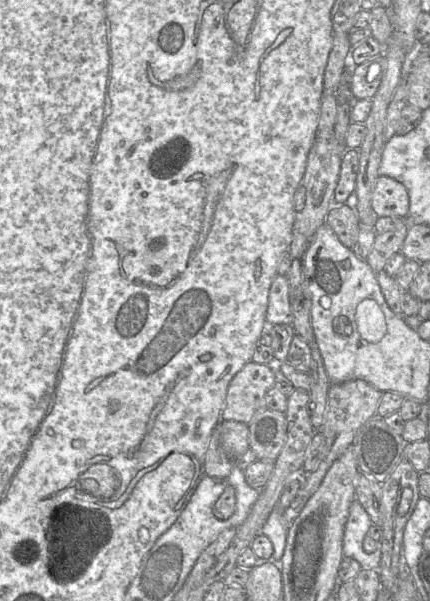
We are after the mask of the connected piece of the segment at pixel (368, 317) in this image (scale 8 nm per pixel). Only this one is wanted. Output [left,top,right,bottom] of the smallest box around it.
[356,299,387,342]

